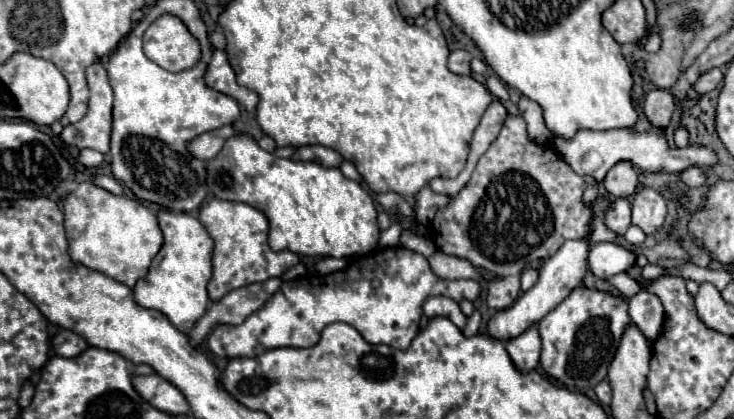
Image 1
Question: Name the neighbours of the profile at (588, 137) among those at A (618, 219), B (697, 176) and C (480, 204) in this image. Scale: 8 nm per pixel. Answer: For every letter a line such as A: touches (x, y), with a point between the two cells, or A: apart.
A: apart
B: touches (691, 167)
C: touches (570, 165)

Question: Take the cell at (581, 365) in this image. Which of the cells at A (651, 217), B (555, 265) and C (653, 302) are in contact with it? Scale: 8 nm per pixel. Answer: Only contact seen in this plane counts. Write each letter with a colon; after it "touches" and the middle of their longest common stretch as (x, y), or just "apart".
A: apart
B: touches (559, 303)
C: touches (627, 311)

